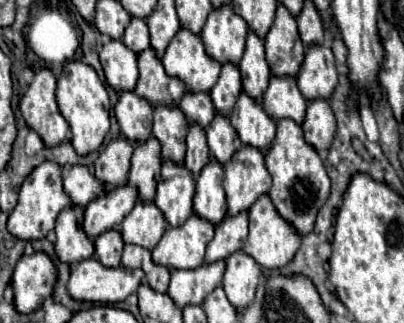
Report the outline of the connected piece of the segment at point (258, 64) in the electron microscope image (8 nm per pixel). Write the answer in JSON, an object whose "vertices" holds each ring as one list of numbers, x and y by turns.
{"vertices":[[248,32,246,50,240,60,240,72,242,72,244,92,248,92,252,98,256,98,260,102,262,94,268,86,268,80,270,80,270,68,266,62,264,42,254,32]]}

